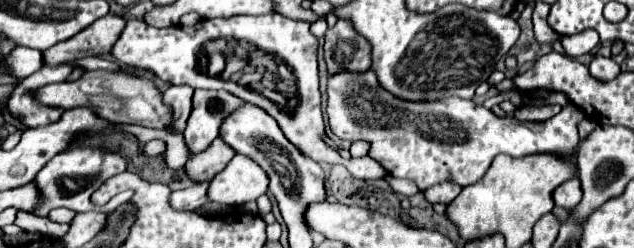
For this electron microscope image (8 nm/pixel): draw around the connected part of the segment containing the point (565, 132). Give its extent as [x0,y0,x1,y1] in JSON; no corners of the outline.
[328,70,584,192]

